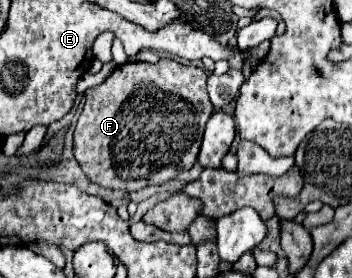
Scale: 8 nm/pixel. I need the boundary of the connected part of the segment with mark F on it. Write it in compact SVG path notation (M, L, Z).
M160 58L156 64L128 62L118 66L104 84L84 92L84 110L74 132L74 156L84 174L110 190L134 192L146 186L160 186L176 178L178 172L190 170L196 162L204 126L214 108L206 92L206 72L202 66L180 64L172 58Z

